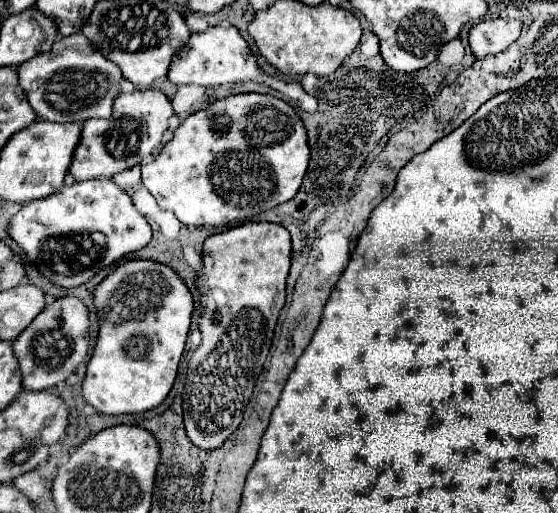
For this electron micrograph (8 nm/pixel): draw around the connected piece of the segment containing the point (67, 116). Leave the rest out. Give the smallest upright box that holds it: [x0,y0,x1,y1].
[18,32,122,122]

